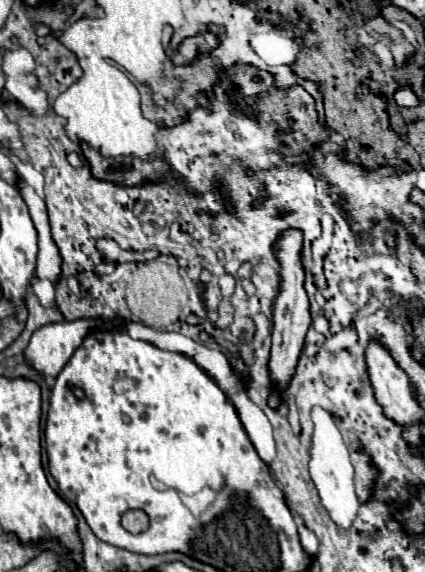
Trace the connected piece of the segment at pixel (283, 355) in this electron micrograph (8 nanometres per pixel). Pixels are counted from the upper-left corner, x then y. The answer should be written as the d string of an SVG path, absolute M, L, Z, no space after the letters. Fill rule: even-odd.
M288 230L278 240L278 262L280 262L280 294L274 300L274 316L272 316L272 354L270 354L270 376L276 382L276 390L270 396L268 404L276 408L280 404L278 390L282 388L282 382L294 374L294 366L298 362L298 354L302 352L302 342L306 336L306 330L310 326L310 312L308 312L308 296L304 292L304 270L300 264L300 248L302 248L302 234L298 230Z

